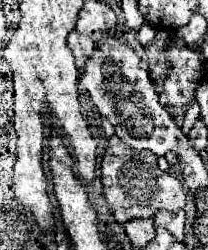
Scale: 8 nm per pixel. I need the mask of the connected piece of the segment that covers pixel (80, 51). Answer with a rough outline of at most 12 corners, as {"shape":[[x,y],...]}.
{"shape":[[77,31],[67,37],[75,65],[83,69],[95,51],[93,39]]}

